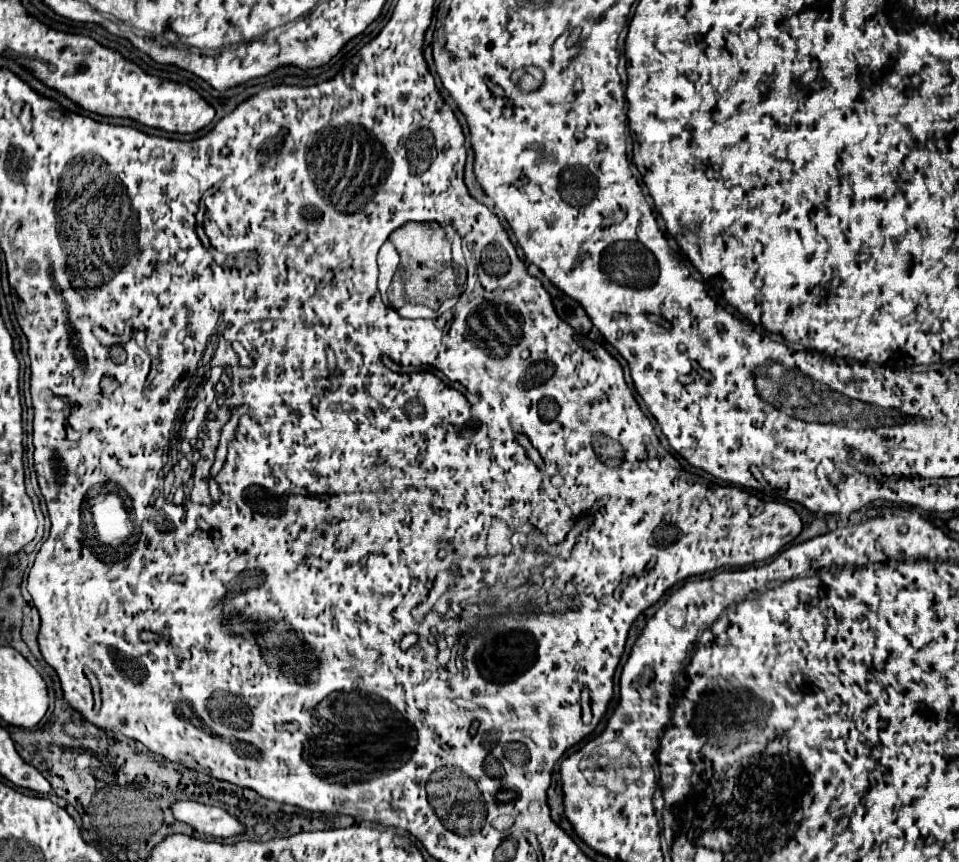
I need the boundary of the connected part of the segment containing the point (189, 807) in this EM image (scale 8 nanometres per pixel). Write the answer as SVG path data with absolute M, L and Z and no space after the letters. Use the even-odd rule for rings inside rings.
M177 801L171 805L171 811L179 821L191 825L201 835L209 835L215 839L241 835L245 831L245 825L237 817L219 807L201 805L195 801Z

